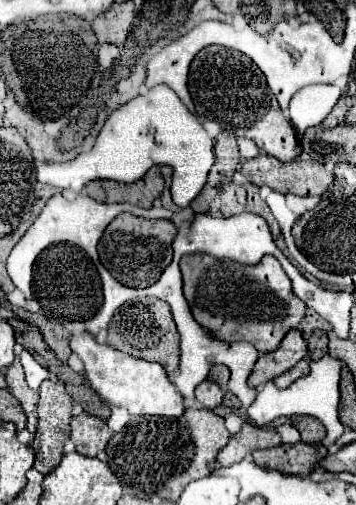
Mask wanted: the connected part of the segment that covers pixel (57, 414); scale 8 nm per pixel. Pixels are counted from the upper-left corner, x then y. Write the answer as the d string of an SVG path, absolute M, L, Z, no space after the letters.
M46 380L40 386L40 402L38 402L38 430L34 436L34 452L36 452L36 462L34 468L40 474L50 474L50 470L54 470L54 466L58 466L58 462L62 460L62 448L64 442L70 436L70 420L72 420L72 398L66 392L66 386L58 380Z

